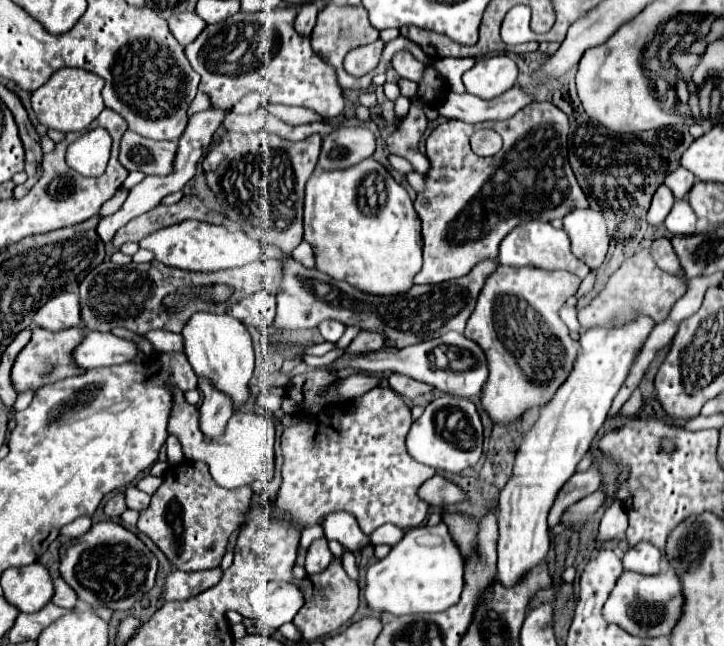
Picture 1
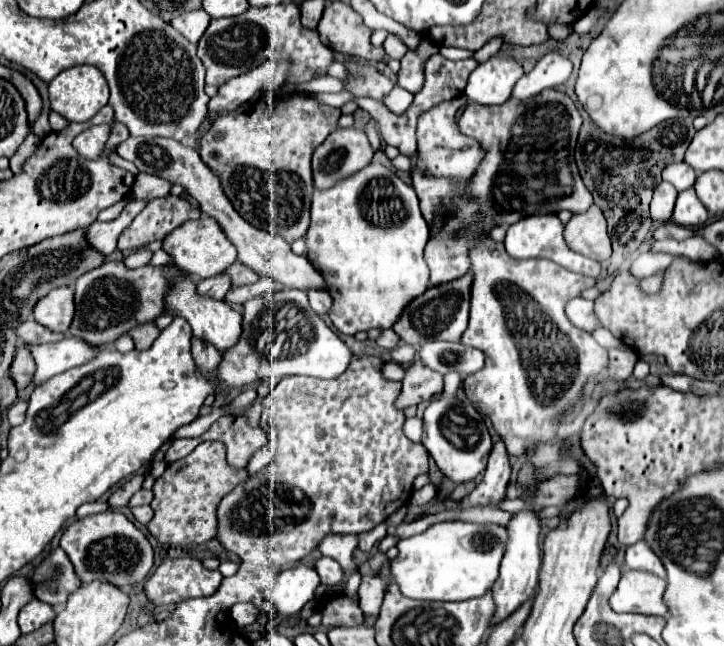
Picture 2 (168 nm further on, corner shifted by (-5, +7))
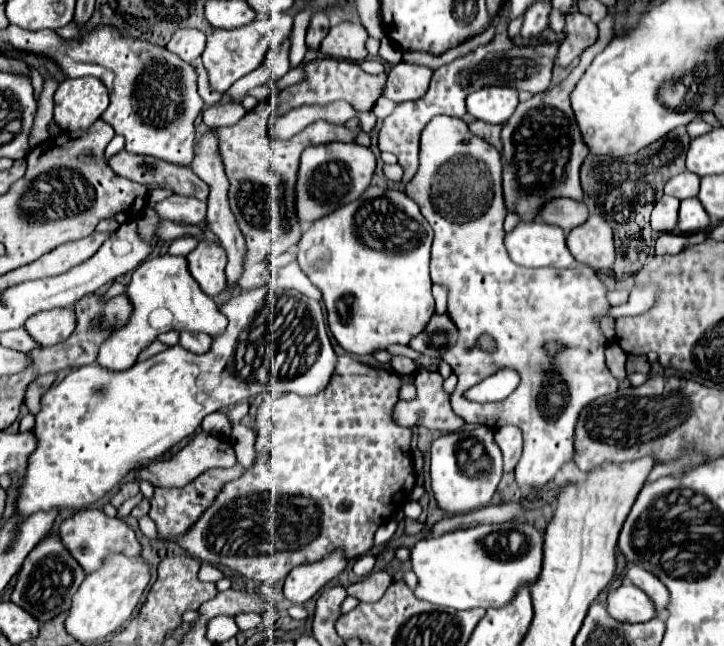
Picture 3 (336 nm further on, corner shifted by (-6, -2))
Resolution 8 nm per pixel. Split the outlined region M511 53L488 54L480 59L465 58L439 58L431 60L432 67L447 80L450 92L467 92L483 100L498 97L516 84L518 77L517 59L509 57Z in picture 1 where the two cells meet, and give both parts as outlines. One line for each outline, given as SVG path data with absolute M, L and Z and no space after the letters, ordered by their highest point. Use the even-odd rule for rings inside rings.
M503 52L477 59L475 66L462 75L465 92L488 100L511 89L517 81L518 64L510 55Z
M439 58L431 60L432 67L435 67L436 71L447 80L448 90L450 92L465 92L463 85L462 75L475 66L476 58Z

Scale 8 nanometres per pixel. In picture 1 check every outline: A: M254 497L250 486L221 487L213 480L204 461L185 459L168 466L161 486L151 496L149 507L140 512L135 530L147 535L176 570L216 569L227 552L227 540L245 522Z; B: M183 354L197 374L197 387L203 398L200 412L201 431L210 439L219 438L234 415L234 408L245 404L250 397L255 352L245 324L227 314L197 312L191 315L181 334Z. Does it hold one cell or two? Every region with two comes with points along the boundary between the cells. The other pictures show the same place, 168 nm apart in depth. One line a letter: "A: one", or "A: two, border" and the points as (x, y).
A: one
B: two, border (197, 376), (204, 376), (219, 391), (225, 393), (234, 407)

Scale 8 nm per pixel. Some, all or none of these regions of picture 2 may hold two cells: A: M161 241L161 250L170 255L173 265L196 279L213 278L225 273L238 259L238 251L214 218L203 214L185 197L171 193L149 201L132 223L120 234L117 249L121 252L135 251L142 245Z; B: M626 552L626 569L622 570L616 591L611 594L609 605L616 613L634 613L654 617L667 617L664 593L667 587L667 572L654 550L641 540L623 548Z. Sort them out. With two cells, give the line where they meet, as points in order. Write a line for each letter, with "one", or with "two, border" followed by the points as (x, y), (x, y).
A: two, border (202, 214), (195, 219), (187, 219), (172, 229), (161, 241)
B: two, border (625, 569), (650, 571), (666, 579)

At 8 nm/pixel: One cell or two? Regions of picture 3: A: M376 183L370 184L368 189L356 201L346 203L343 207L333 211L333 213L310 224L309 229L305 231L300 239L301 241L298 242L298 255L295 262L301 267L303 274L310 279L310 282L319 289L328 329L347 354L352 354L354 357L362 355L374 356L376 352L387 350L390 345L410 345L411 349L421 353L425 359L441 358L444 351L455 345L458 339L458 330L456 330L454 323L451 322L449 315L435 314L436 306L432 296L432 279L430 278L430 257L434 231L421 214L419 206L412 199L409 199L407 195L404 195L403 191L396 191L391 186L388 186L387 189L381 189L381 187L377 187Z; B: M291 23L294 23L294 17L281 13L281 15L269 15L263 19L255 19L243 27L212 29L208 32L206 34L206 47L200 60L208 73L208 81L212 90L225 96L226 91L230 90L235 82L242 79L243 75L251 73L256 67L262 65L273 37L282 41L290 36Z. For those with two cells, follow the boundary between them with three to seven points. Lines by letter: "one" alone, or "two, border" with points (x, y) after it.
A: two, border (434, 313), (422, 330), (409, 342), (410, 344)
B: one

